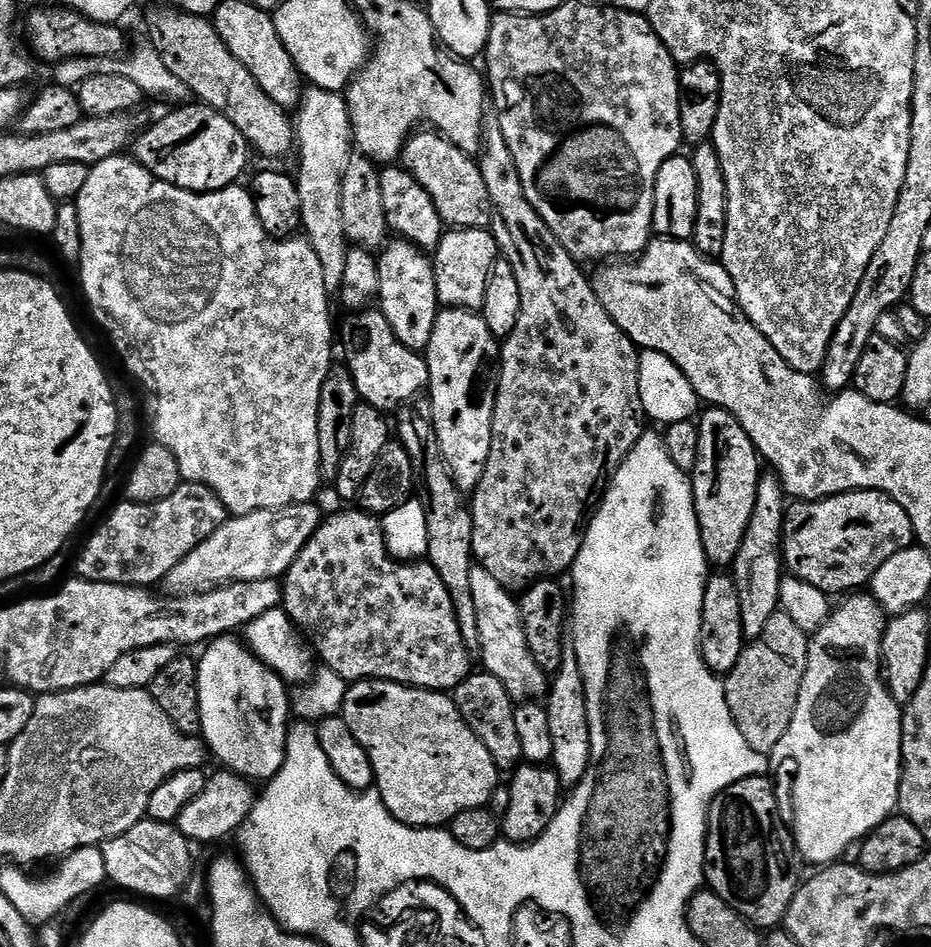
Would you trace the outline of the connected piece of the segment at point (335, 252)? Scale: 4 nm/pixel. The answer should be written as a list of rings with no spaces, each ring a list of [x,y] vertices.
[[[310,86],[301,93],[296,115],[294,129],[300,164],[295,181],[301,199],[300,223],[308,244],[322,265],[326,290],[329,294],[336,294],[341,288],[346,254],[350,247],[342,226],[341,210],[341,174],[351,157],[354,142],[347,99],[337,92]]]

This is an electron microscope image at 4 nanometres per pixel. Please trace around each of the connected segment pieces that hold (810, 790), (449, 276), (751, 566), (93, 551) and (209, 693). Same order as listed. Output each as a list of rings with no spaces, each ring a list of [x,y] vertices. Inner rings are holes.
[[[852,594],[840,605],[831,609],[828,621],[814,633],[811,633],[808,646],[808,665],[806,674],[802,678],[802,690],[798,694],[798,706],[794,710],[794,718],[790,722],[790,730],[782,734],[782,742],[779,751],[785,752],[796,763],[796,781],[792,784],[792,820],[790,816],[790,828],[794,841],[795,851],[808,864],[815,866],[827,866],[837,863],[848,852],[848,848],[855,849],[869,836],[888,816],[897,811],[898,790],[900,782],[900,769],[902,758],[902,718],[904,717],[902,705],[890,694],[887,683],[882,675],[882,638],[884,637],[884,625],[886,613],[879,602],[870,594]]]
[[[488,228],[445,231],[440,245],[434,251],[437,301],[448,310],[480,312],[486,302],[486,282],[497,258],[496,239]]]
[[[761,475],[758,482],[758,494],[754,502],[754,514],[750,514],[750,526],[746,526],[746,538],[742,538],[742,550],[738,550],[738,558],[734,565],[738,603],[742,605],[742,630],[744,639],[748,642],[756,640],[758,634],[762,634],[766,622],[770,622],[770,618],[780,606],[782,541],[784,538],[784,512],[781,509],[785,507],[785,504],[786,493],[780,485],[779,476]]]
[[[182,482],[170,498],[153,504],[117,503],[104,525],[89,538],[80,552],[75,575],[81,580],[121,584],[131,588],[151,589],[159,585],[218,526],[230,519],[230,513],[209,488]]]
[[[229,634],[227,636],[218,636],[215,640],[211,641],[203,649],[204,653],[198,657],[198,663],[196,665],[197,672],[197,692],[200,699],[200,733],[209,753],[214,757],[216,756],[217,765],[223,766],[227,771],[232,772],[236,776],[243,776],[245,780],[249,782],[267,782],[275,778],[278,774],[279,768],[283,764],[284,755],[287,748],[287,734],[290,725],[290,688],[289,685],[277,674],[272,668],[268,668],[258,657],[253,654],[252,649],[248,647],[247,643],[236,641],[235,635]]]

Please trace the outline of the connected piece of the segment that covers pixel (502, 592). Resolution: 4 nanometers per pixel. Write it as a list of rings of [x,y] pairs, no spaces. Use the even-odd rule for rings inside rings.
[[[473,565],[470,574],[470,592],[477,613],[477,625],[483,669],[506,687],[514,702],[539,701],[549,690],[547,673],[542,671],[526,646],[525,630],[521,622],[517,599],[480,565]]]

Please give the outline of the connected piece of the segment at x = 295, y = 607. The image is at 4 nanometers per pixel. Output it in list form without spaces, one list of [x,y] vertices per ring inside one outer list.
[[[355,510],[356,512],[336,512],[332,517],[321,519],[318,530],[310,542],[306,542],[306,546],[302,546],[302,554],[298,554],[296,561],[288,568],[288,571],[284,573],[282,577],[282,607],[284,613],[287,614],[292,620],[292,623],[300,629],[301,633],[306,637],[309,645],[314,649],[315,655],[320,656],[322,659],[323,667],[334,670],[334,674],[338,674],[344,680],[349,682],[355,682],[358,680],[389,680],[395,684],[408,684],[412,688],[426,688],[429,692],[442,692],[447,693],[449,690],[454,690],[462,683],[468,675],[471,675],[472,666],[470,666],[470,659],[472,659],[472,654],[468,651],[465,642],[462,641],[462,634],[458,630],[458,618],[454,614],[454,602],[450,602],[450,593],[446,590],[445,584],[442,582],[442,578],[438,578],[438,570],[434,570],[434,566],[427,562],[401,562],[393,559],[390,553],[388,553],[386,542],[383,538],[383,526],[381,521],[375,516],[368,515],[367,512],[363,510]]]

